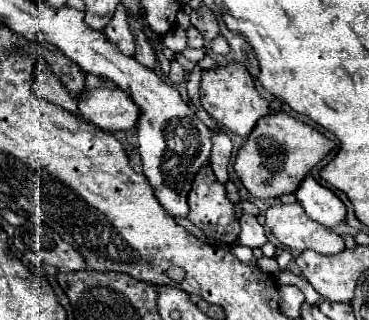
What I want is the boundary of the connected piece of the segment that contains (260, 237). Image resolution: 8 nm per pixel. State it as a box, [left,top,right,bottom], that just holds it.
[238,215,268,249]

